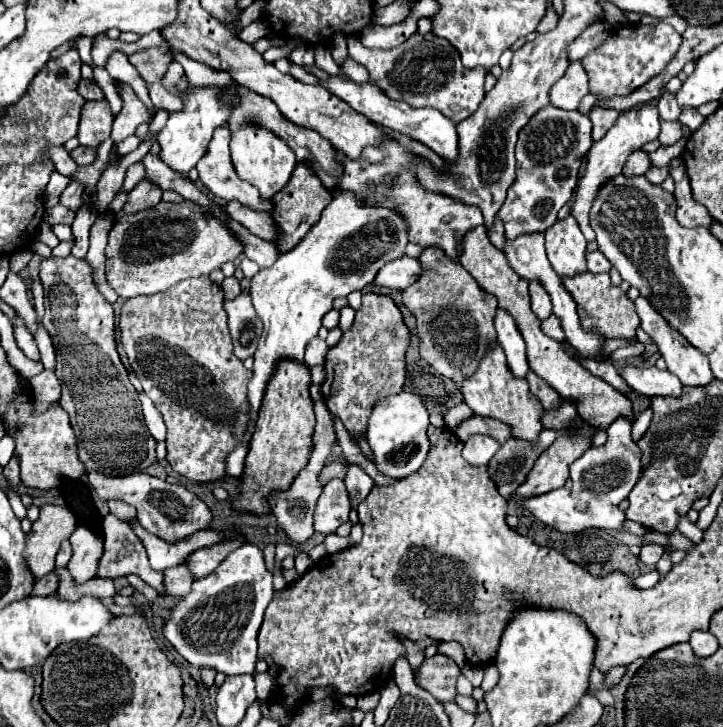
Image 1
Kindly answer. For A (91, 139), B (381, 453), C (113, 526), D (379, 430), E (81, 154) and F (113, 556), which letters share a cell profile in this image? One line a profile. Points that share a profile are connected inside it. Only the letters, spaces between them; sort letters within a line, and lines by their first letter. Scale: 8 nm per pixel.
A
B D
C F
E

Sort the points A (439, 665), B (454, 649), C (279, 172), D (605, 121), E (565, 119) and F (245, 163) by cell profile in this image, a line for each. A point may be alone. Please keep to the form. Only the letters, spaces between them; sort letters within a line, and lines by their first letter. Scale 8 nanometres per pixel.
A
B
C F
D
E

